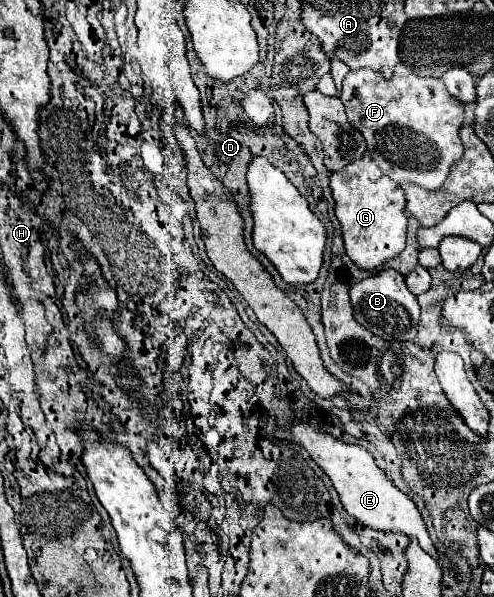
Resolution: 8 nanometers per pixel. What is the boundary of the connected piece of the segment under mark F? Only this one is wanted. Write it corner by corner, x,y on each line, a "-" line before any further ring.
398,63
394,67
394,75
390,79
370,69
350,71
342,83
340,101
346,107
348,121
364,135
372,159
390,179
398,183
414,183
428,191
436,191
448,179
450,167
464,155
464,145
460,141
460,127
464,123
464,103
452,97
440,79
422,79
414,75
412,69
404,63

